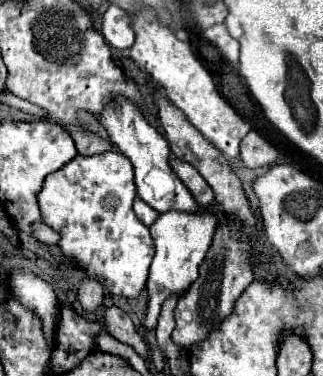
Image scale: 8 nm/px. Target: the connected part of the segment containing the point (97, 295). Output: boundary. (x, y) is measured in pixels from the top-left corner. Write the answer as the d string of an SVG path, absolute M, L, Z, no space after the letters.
M86 276L86 278L80 282L78 298L80 298L80 304L82 304L84 310L94 312L94 310L98 308L98 304L102 302L102 298L104 298L104 286L102 286L98 280Z

